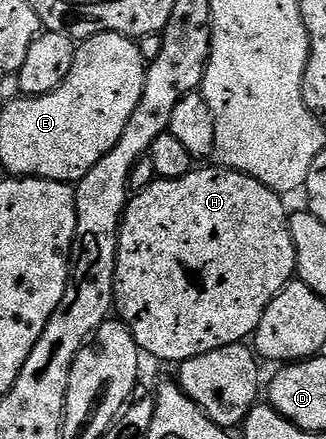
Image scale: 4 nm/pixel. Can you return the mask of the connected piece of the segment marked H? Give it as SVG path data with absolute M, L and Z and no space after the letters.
M209 165L198 166L178 179L157 179L147 189L136 192L125 208L125 215L121 219L121 232L117 238L117 264L113 282L116 314L121 314L118 315L120 322L128 327L138 348L146 356L154 355L155 358L174 365L180 365L186 359L199 357L203 353L211 353L211 349L223 349L232 343L248 340L257 330L267 305L271 305L274 297L291 282L297 269L297 254L289 232L289 215L285 211L284 201L281 200L284 198L241 171L231 171L220 165L205 166Z

